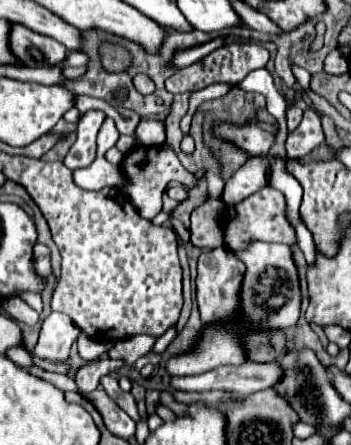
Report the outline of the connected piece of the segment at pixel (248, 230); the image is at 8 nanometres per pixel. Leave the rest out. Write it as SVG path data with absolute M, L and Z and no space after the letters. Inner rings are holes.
M269 183L261 187L257 193L249 195L241 203L235 205L235 217L225 221L223 225L223 243L229 251L243 251L251 241L265 243L287 243L295 245L295 227L287 219L287 203L281 191L273 189Z

